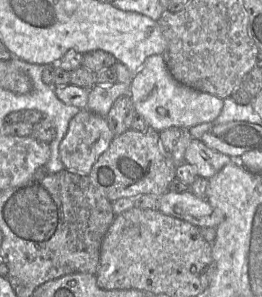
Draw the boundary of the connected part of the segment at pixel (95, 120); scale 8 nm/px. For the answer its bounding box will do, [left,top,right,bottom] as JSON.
[59,109,114,176]

